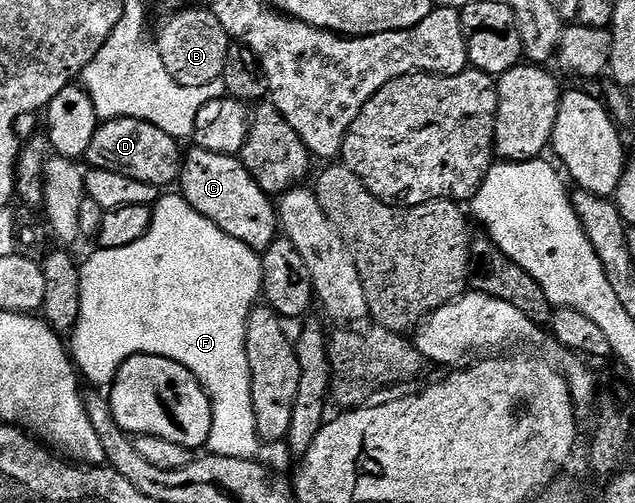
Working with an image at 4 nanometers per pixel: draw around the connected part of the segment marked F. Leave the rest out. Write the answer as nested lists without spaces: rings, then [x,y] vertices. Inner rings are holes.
[[[182,194],[175,196],[160,195],[153,205],[151,225],[149,230],[137,242],[120,248],[99,248],[88,258],[82,261],[79,277],[81,278],[81,310],[75,323],[75,327],[69,336],[69,355],[82,379],[91,383],[91,386],[110,386],[115,383],[115,376],[119,373],[119,367],[129,358],[134,356],[160,356],[169,358],[181,366],[185,366],[199,380],[199,385],[206,390],[211,399],[213,410],[213,426],[209,430],[205,448],[212,456],[224,456],[225,458],[256,459],[260,454],[261,441],[257,434],[257,418],[253,414],[253,390],[251,389],[251,371],[249,370],[249,358],[247,357],[247,319],[252,308],[256,307],[263,291],[263,262],[260,253],[254,252],[245,242],[225,234],[209,218],[205,218]]]

